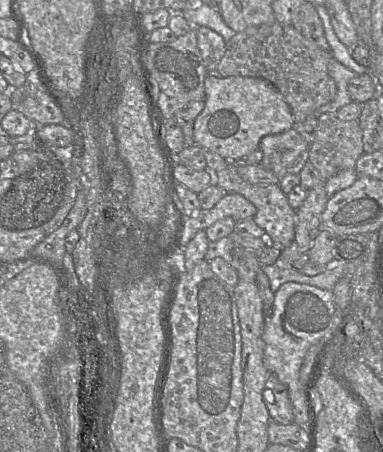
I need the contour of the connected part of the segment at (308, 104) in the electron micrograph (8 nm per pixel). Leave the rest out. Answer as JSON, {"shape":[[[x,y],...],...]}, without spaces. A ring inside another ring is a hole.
{"shape":[[[274,21],[237,32],[226,42],[217,71],[221,77],[257,77],[271,82],[289,105],[294,122],[301,123],[336,97],[337,86],[328,73],[328,63],[332,57],[330,50],[318,48],[292,25]]]}

